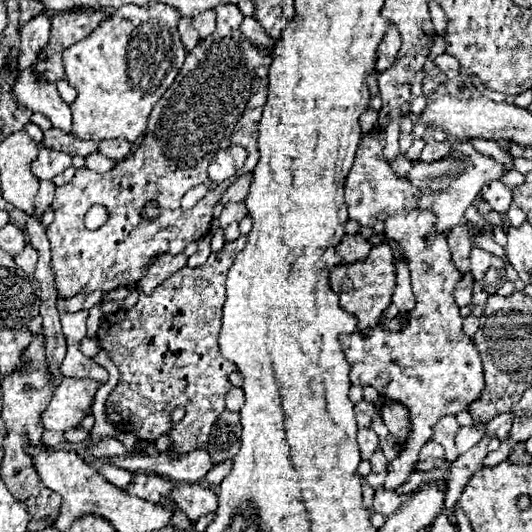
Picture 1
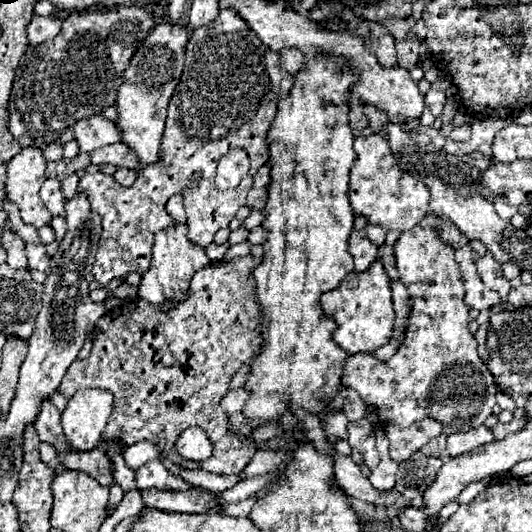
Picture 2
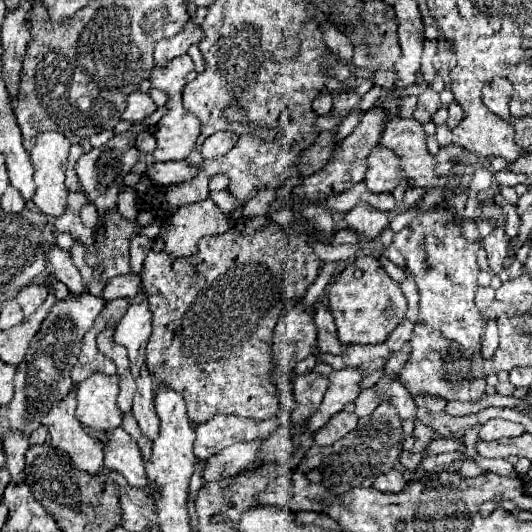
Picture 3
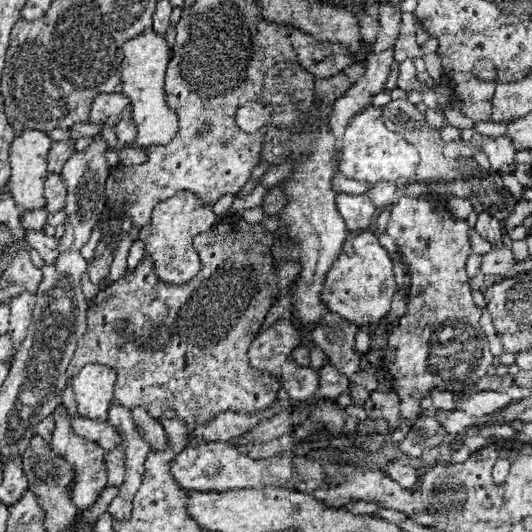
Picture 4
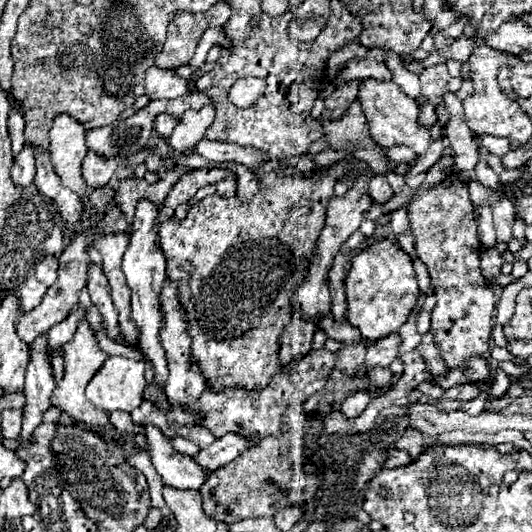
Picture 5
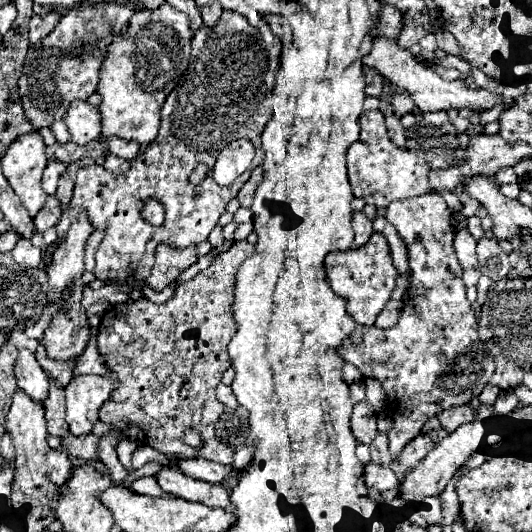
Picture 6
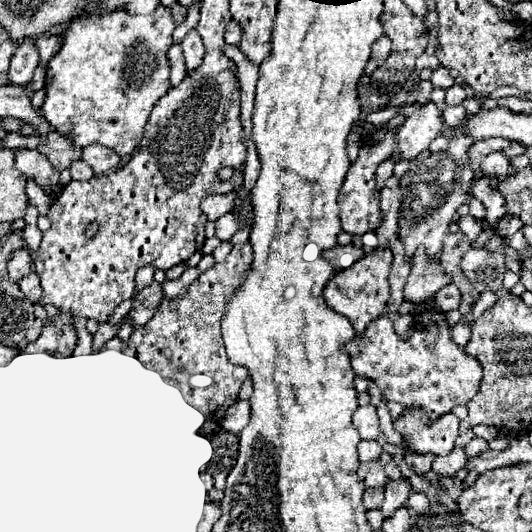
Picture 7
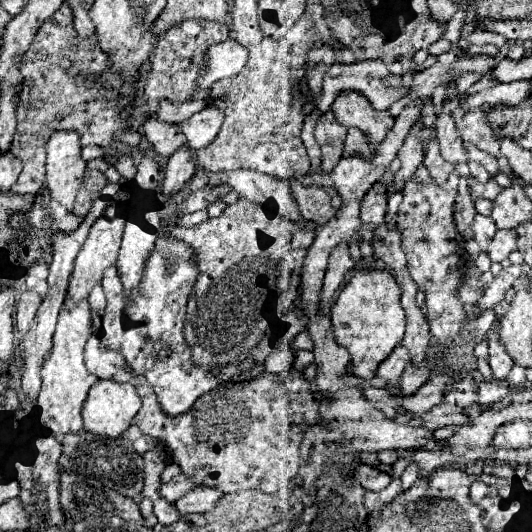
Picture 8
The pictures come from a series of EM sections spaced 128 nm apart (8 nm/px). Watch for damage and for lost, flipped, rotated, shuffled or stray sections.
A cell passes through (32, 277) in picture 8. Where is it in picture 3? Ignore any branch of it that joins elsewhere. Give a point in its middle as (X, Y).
(30, 298)

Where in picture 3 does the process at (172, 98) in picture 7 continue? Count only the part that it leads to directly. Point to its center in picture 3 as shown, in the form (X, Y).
(240, 71)

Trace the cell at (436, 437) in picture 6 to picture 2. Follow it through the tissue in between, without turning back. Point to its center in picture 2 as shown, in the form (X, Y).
(438, 448)

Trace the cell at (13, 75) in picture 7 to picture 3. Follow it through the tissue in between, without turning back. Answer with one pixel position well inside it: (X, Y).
(63, 0)

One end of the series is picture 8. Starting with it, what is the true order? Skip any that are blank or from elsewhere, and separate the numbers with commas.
8, 5, 3, 4, 2, 6, 1, 7

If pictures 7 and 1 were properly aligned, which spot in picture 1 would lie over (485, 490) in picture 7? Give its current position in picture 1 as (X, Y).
(479, 487)

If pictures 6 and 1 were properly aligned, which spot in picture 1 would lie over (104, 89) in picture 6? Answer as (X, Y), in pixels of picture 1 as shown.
(100, 89)

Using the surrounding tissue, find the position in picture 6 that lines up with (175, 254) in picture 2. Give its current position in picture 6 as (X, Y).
(181, 245)

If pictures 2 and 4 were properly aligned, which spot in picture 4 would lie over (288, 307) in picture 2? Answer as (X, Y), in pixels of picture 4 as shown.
(285, 276)

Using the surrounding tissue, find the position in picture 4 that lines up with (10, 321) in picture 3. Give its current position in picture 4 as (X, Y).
(6, 320)

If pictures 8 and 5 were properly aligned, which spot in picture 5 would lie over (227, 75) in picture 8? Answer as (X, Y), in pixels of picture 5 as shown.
(237, 54)

